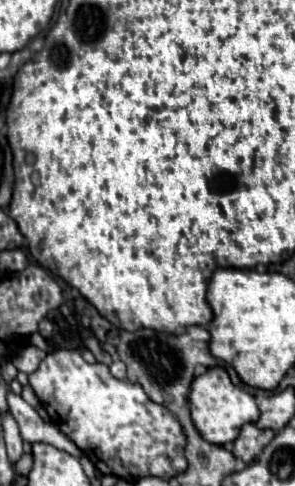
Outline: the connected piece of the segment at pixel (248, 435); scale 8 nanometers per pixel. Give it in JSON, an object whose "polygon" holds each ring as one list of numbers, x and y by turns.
{"polygon":[[254,423,244,425,240,437,234,441,232,453,244,463,250,463,262,453,262,449,272,441,272,437,274,437,274,431,270,429,258,429]]}

